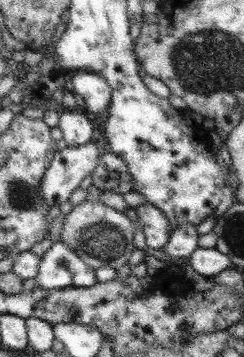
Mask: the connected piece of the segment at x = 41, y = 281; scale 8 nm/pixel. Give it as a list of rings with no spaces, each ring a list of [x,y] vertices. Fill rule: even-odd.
[[[62,241],[54,242],[39,258],[36,285],[44,291],[87,288],[94,285],[95,269],[88,267],[76,252]]]

